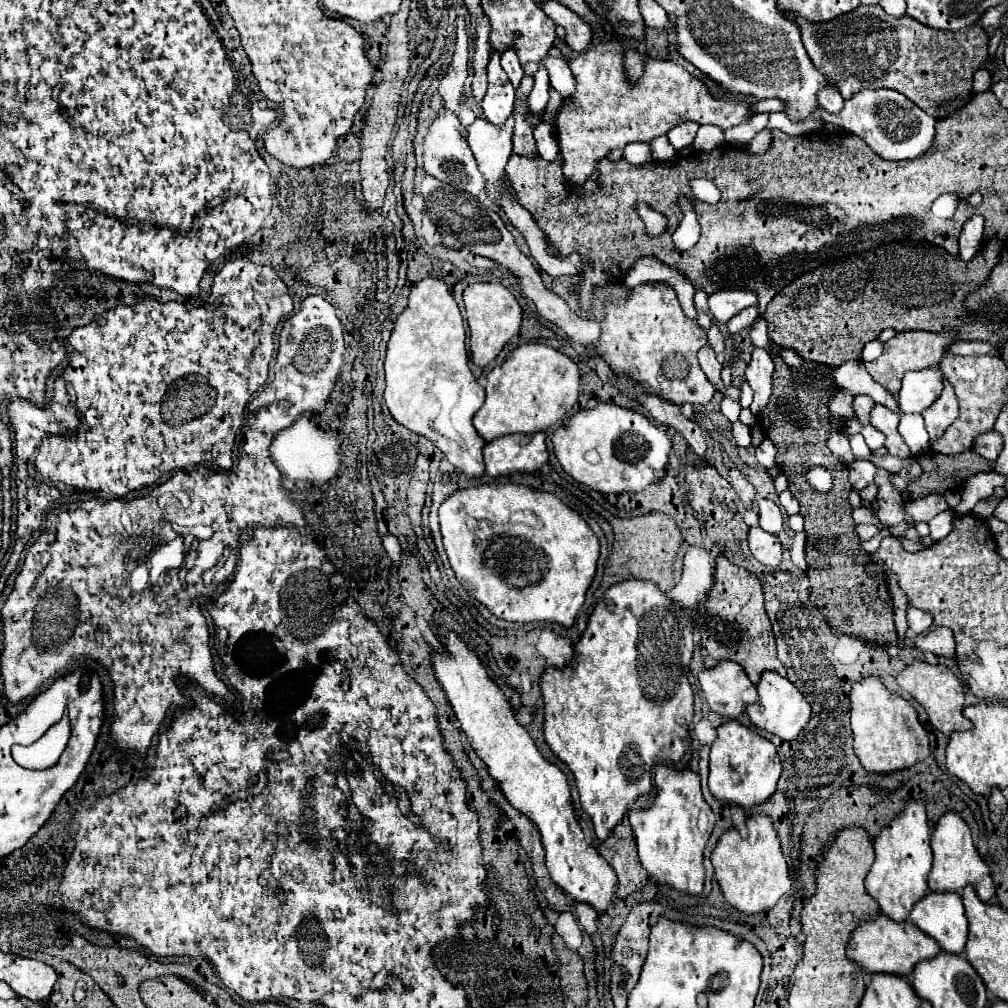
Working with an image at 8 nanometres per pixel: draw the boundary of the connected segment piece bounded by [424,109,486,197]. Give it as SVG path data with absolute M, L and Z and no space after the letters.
M442 109L438 119L430 125L430 133L424 141L424 169L428 175L444 181L444 183L450 183L452 187L460 189L460 191L466 191L470 195L480 195L486 191L486 181L482 177L482 173L478 171L478 165L476 165L476 159L472 155L472 149L466 141L466 129L460 125L458 117L448 111L448 109Z

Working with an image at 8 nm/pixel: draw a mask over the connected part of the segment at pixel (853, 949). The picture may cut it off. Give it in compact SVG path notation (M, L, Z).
M878 915L876 921L864 921L850 937L846 947L846 957L860 965L868 973L888 973L908 977L914 971L914 965L926 959L932 959L940 953L940 945L922 933L914 923L896 923L884 915Z

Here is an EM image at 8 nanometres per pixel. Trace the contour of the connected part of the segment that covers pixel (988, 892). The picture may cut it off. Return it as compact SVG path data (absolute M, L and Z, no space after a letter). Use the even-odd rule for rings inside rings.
M950 811L944 813L934 829L934 837L932 837L932 851L934 851L934 865L932 865L932 873L928 879L930 891L936 893L948 893L948 891L962 891L966 885L972 885L980 897L980 901L988 903L996 889L994 889L994 881L990 877L990 869L984 863L984 859L978 855L974 843L972 843L972 835L970 835L970 827L964 823L964 819Z

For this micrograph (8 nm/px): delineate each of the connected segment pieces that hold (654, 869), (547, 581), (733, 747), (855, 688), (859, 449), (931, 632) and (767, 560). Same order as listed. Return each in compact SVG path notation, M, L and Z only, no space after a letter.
M656 765L654 771L656 797L646 809L630 811L630 825L638 845L644 869L658 883L666 883L678 891L698 895L704 885L702 851L715 825L715 815L700 791L700 777L692 769L674 769Z
M486 483L460 489L440 505L440 529L458 581L468 591L474 591L474 597L496 617L520 623L548 619L564 625L566 629L572 627L594 579L600 545L588 523L576 511L568 509L558 497L514 483Z
M724 721L716 729L716 739L710 747L710 777L708 787L712 795L726 803L738 803L744 809L752 809L772 797L776 791L776 783L780 777L780 757L776 747L754 733L752 729L744 727L740 721Z
M870 675L852 685L850 703L854 751L864 771L872 775L886 775L908 769L930 755L928 731L920 725L916 709L906 699L890 693L876 675Z
M860 433L856 435L850 435L850 445L852 445L852 451L854 451L854 457L856 459L868 459L868 455L872 453L864 441L864 437L860 437Z
M932 625L924 633L916 635L914 643L922 651L930 651L934 655L948 657L948 659L954 657L954 635L952 635L952 631L948 627Z
M750 527L750 531L748 531L748 543L750 543L752 555L760 563L764 563L768 567L780 565L782 543L780 543L778 535L766 533L762 527Z

